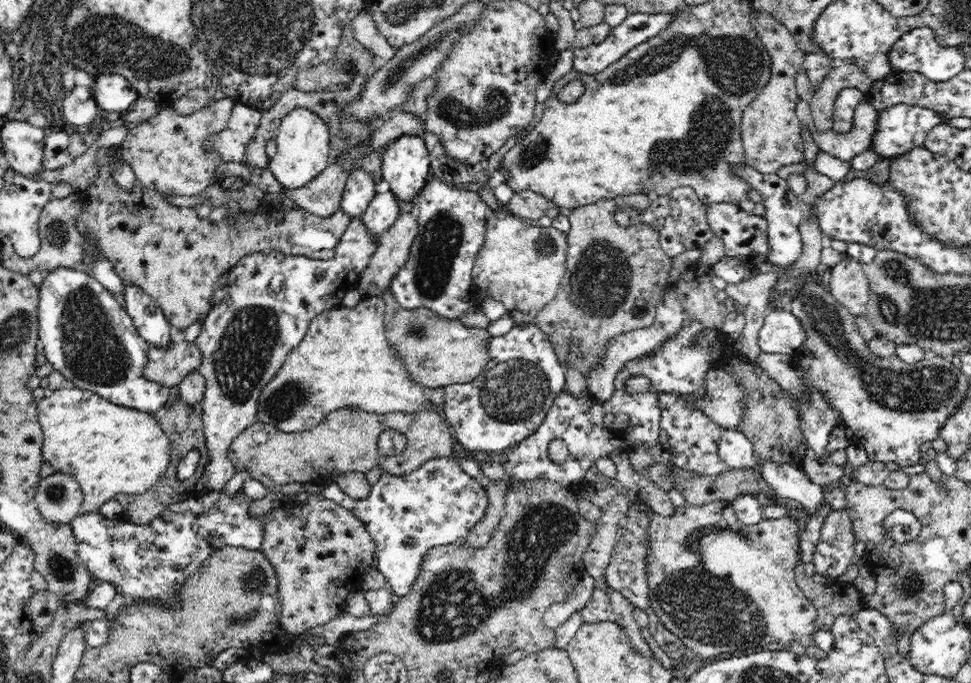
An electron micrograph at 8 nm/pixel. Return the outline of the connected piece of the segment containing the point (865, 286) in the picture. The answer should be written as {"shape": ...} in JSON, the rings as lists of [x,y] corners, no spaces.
{"shape":[[[848,256],[830,269],[829,292],[854,317],[866,315],[870,288],[866,273],[862,270],[862,263]]]}

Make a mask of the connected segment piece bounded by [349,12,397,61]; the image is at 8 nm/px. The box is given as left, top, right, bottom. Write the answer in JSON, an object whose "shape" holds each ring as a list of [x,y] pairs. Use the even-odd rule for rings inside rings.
{"shape":[[[358,12],[350,17],[349,21],[355,39],[378,58],[385,61],[396,54],[397,49],[390,46],[386,38],[380,34],[370,12],[368,14],[359,14]]]}

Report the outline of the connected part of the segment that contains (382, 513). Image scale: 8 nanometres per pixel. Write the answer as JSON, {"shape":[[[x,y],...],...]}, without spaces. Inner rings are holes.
{"shape":[[[452,456],[426,460],[410,474],[394,476],[382,472],[378,482],[371,486],[370,494],[363,499],[350,498],[335,481],[324,484],[320,493],[324,498],[349,510],[366,527],[376,545],[374,565],[386,577],[385,580],[390,584],[391,592],[396,598],[410,592],[428,550],[438,545],[467,545],[470,529],[483,519],[489,503],[487,492],[478,490],[476,479],[464,473]]]}

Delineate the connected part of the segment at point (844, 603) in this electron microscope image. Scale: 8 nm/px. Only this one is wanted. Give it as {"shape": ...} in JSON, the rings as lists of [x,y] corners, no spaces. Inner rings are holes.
{"shape":[[[804,563],[795,566],[796,583],[808,600],[816,607],[817,630],[830,630],[836,617],[854,615],[864,608],[861,592],[850,583],[834,581],[832,584],[818,584],[806,576]]]}

